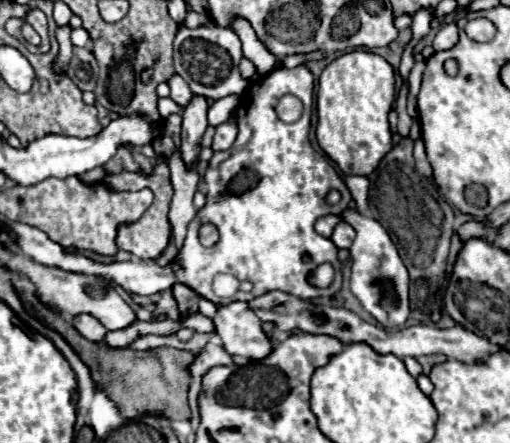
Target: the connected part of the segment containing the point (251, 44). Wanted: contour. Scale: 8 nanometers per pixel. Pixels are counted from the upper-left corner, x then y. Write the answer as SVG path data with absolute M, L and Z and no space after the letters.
M234 19L234 27L232 27L238 37L242 39L242 51L244 57L248 57L260 75L266 75L272 71L276 59L274 55L270 55L270 51L266 51L266 47L262 47L262 43L258 43L258 39L254 39L254 31L250 31L248 23L242 23L242 19Z

